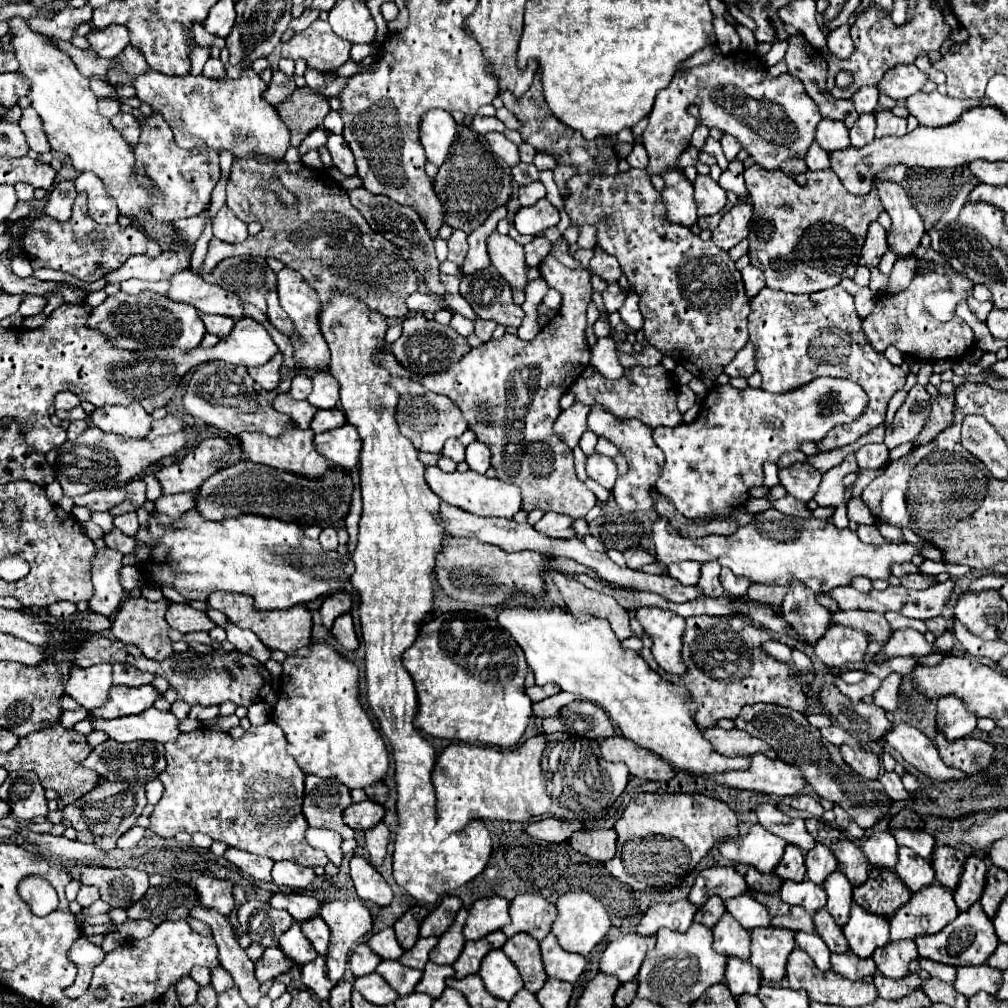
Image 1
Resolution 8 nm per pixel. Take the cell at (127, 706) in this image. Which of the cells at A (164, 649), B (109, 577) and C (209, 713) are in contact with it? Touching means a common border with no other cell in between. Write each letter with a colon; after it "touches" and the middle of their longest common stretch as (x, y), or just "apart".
A: apart
B: apart
C: apart

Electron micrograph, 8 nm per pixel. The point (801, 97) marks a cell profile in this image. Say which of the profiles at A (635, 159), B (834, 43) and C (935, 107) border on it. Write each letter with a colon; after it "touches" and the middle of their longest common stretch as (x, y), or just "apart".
A: touches (647, 153)
B: apart
C: apart

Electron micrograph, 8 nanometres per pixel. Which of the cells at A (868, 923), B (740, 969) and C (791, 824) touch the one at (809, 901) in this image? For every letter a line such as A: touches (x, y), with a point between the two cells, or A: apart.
A: apart
B: apart
C: apart

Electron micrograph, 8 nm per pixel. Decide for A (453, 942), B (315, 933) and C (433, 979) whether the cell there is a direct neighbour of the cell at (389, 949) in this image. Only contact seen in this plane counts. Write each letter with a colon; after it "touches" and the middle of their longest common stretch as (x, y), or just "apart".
A: apart
B: apart
C: apart

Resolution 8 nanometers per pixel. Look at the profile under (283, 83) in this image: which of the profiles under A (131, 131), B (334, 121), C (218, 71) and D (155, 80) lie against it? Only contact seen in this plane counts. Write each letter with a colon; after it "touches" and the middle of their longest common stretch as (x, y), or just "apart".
A: apart
B: apart
C: apart
D: touches (265, 98)

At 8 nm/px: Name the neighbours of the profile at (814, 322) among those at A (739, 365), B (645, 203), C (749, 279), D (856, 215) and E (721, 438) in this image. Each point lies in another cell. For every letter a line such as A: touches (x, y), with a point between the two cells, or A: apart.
A: touches (754, 354)
B: touches (747, 320)
C: touches (758, 292)
D: touches (801, 293)
E: touches (834, 377)

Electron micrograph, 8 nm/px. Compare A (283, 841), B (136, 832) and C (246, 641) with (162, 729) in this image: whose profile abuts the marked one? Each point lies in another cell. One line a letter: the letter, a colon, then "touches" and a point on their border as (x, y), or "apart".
A: touches (174, 740)
B: apart
C: apart

